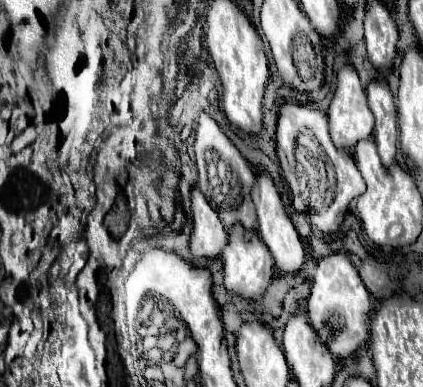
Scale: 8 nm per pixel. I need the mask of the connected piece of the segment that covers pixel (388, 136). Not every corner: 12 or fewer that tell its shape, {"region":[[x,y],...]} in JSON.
{"region":[[385,80],[367,86],[375,144],[389,168],[397,152],[397,106]]}

